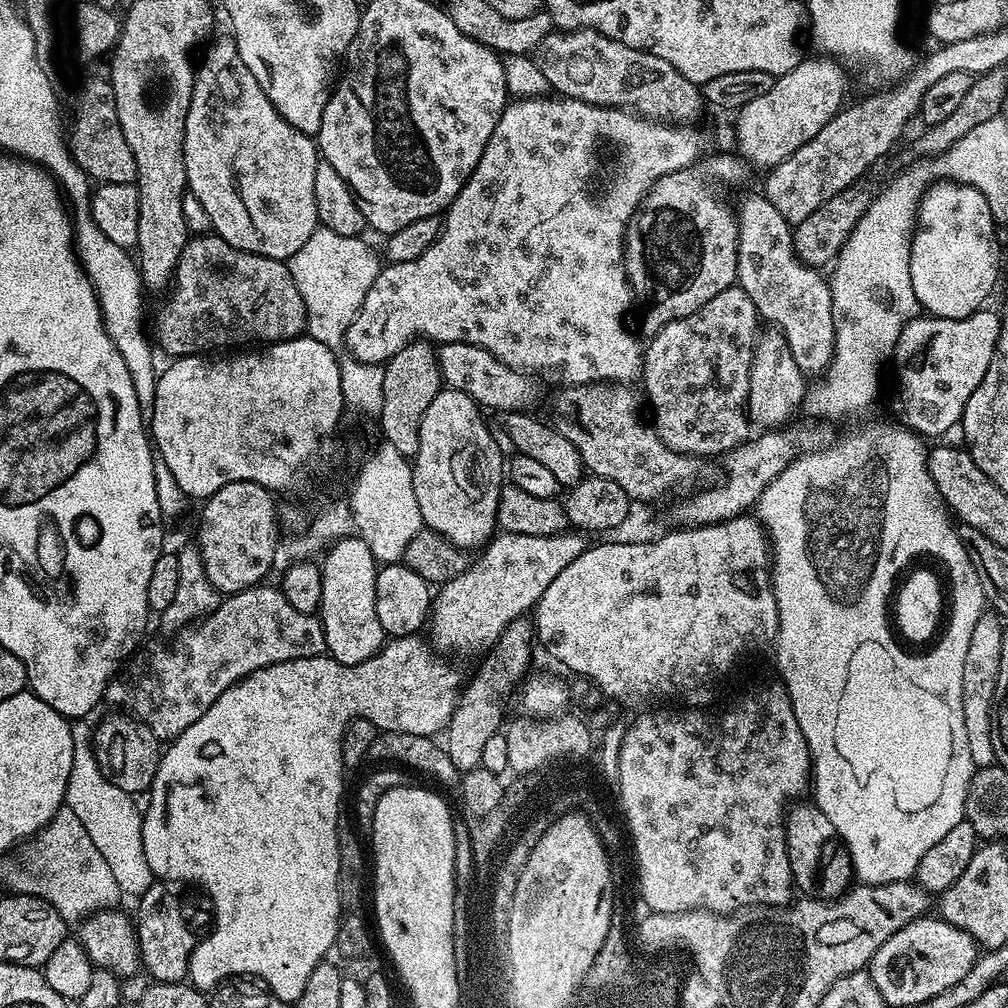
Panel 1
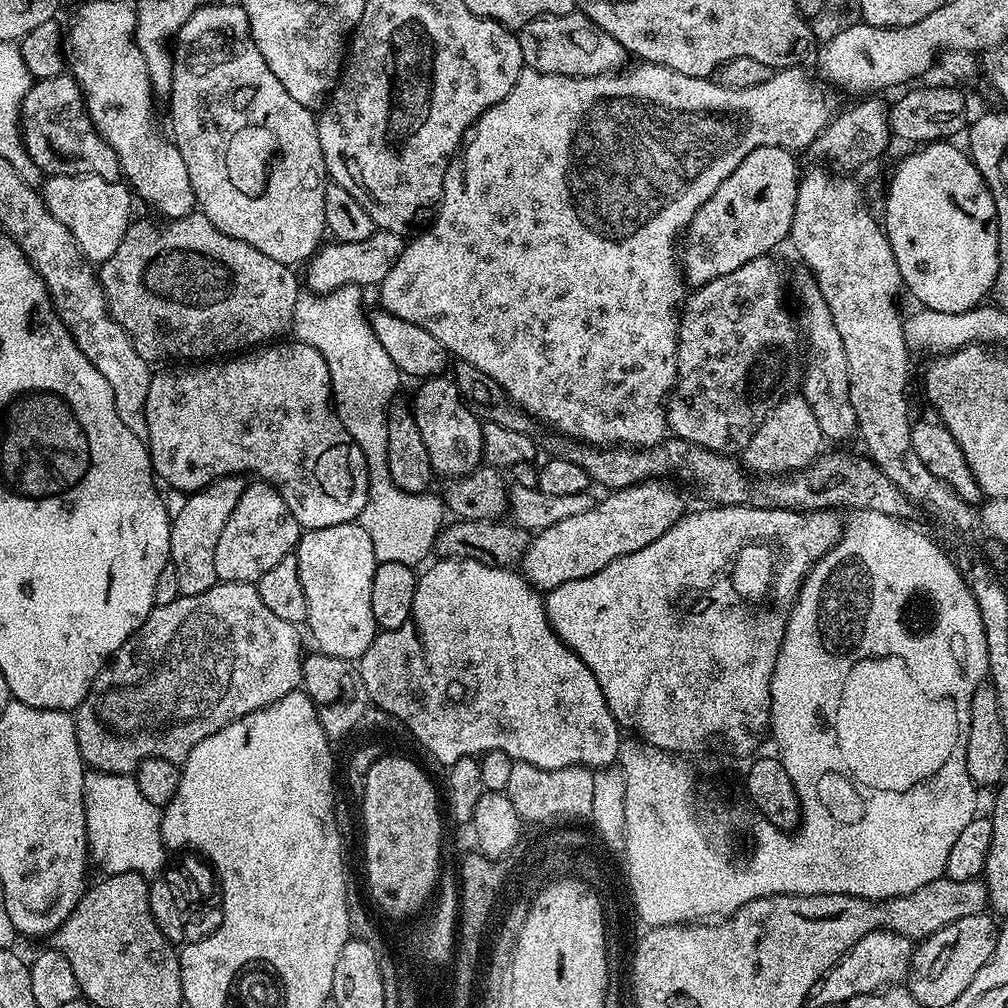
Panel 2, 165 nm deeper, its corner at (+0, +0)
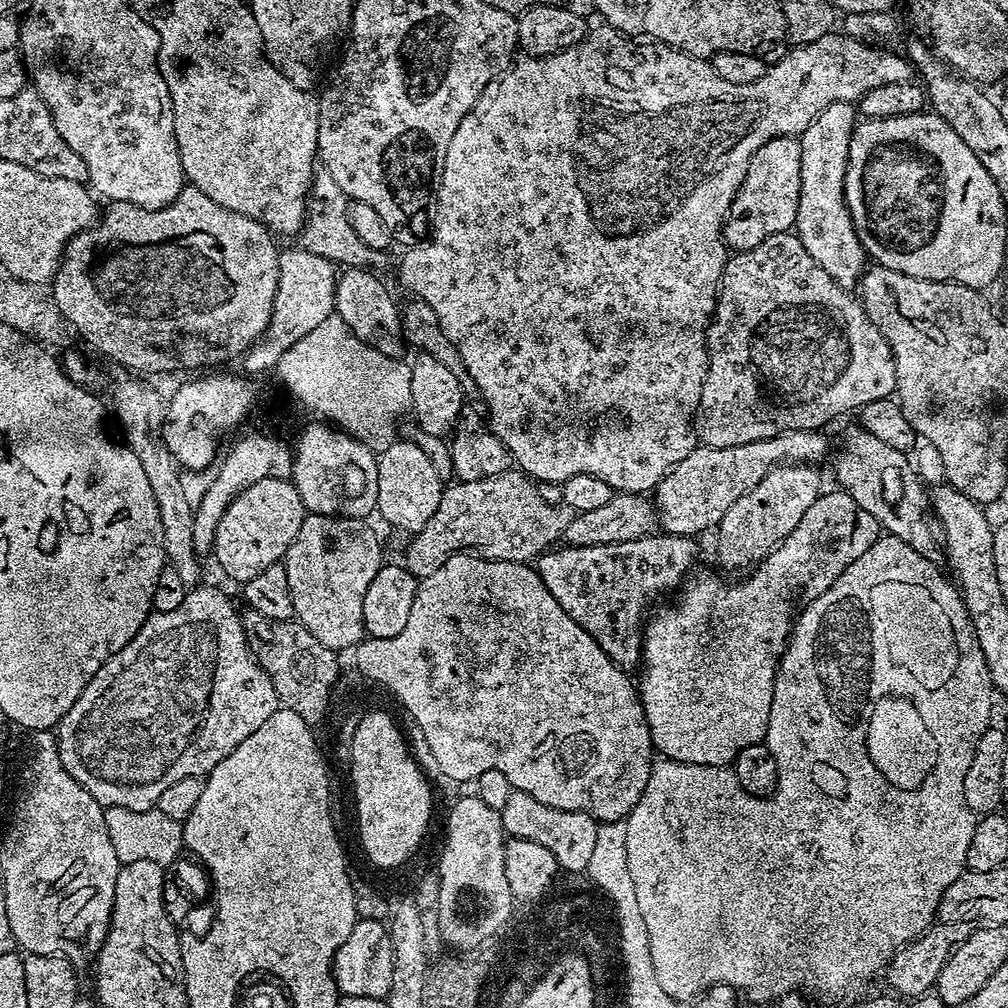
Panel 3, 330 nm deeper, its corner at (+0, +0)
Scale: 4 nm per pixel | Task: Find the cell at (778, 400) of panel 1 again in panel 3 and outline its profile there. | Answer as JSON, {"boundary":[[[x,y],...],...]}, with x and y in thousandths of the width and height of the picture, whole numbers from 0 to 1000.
{"boundary":[[[771,460],[746,486],[736,490],[724,506],[720,506],[712,522],[714,537],[710,540],[710,552],[716,563],[726,567],[733,563],[745,564],[781,534],[784,526],[796,518],[796,510],[800,510],[815,491],[810,466],[805,460]]]}

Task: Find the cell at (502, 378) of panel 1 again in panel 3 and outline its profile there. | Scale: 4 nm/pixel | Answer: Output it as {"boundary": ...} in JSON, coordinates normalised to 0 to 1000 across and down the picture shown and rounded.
{"boundary":[[[364,265],[351,266],[336,271],[333,280],[332,313],[343,319],[343,323],[359,339],[371,343],[379,351],[396,354],[397,348],[403,345],[401,327],[399,324],[399,306],[391,295],[385,291],[385,286]]]}

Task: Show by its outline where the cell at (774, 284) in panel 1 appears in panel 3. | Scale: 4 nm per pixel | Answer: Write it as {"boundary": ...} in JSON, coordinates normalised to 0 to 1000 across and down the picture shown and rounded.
{"boundary":[[[846,423],[838,427],[833,437],[833,449],[829,452],[829,476],[833,479],[830,481],[855,506],[867,510],[880,531],[890,532],[911,546],[911,550],[929,558],[935,552],[935,529],[925,511],[922,485],[913,481],[913,472],[901,455],[902,449],[887,446],[887,442],[879,442],[879,438],[867,435],[859,426]]]}

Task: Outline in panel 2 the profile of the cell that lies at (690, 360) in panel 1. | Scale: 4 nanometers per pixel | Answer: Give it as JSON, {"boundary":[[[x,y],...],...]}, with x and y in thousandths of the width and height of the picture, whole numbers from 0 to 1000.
{"boundary":[[[765,253],[753,254],[740,264],[732,264],[725,272],[716,272],[716,276],[708,276],[704,280],[693,283],[682,291],[678,306],[675,307],[675,330],[673,331],[673,367],[671,368],[671,384],[667,386],[661,398],[661,412],[666,432],[672,437],[680,437],[686,440],[696,442],[700,446],[708,446],[719,450],[737,449],[738,443],[748,435],[752,423],[764,411],[764,407],[773,397],[783,392],[782,365],[790,361],[790,337],[792,341],[792,321],[784,311],[778,307],[778,294],[774,289],[778,286],[778,274],[772,263],[766,259]]]}

